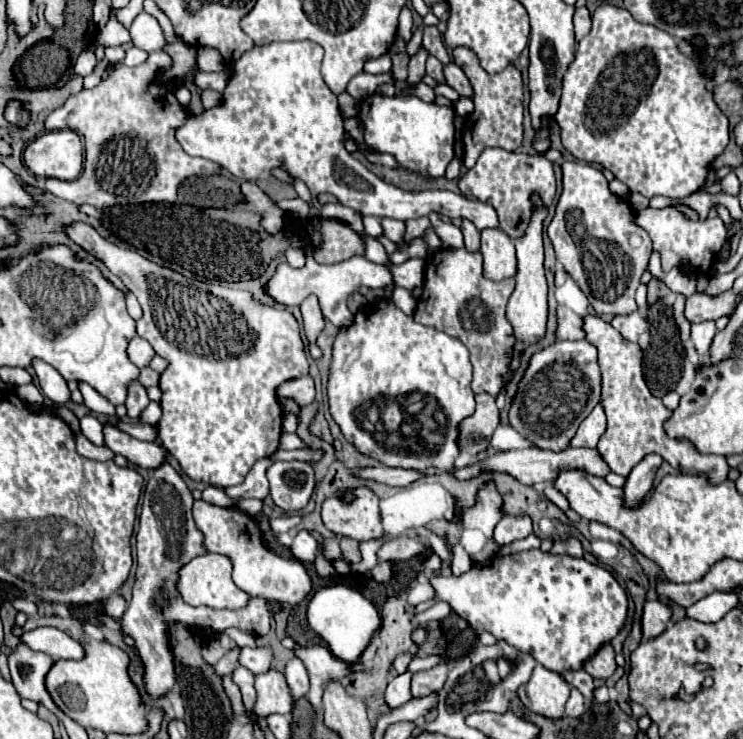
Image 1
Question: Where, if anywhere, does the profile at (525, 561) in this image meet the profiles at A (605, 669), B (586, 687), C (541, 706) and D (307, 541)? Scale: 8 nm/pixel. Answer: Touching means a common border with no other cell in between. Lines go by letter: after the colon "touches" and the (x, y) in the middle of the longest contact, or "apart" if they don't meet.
A: touches (594, 653)
B: touches (575, 669)
C: touches (549, 669)
D: apart

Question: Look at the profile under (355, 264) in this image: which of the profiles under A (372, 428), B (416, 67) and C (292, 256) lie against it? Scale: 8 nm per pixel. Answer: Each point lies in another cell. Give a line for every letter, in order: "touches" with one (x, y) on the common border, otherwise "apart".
A: touches (349, 324)
B: apart
C: touches (299, 267)

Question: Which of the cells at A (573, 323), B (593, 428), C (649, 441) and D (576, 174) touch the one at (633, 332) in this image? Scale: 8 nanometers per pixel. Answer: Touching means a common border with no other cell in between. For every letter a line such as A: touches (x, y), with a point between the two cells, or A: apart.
A: apart
B: apart
C: touches (619, 332)
D: touches (626, 314)

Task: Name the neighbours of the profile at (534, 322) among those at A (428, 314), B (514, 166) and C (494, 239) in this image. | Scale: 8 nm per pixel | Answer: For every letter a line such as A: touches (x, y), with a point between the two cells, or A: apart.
A: touches (510, 325)
B: touches (532, 213)
C: touches (515, 257)

